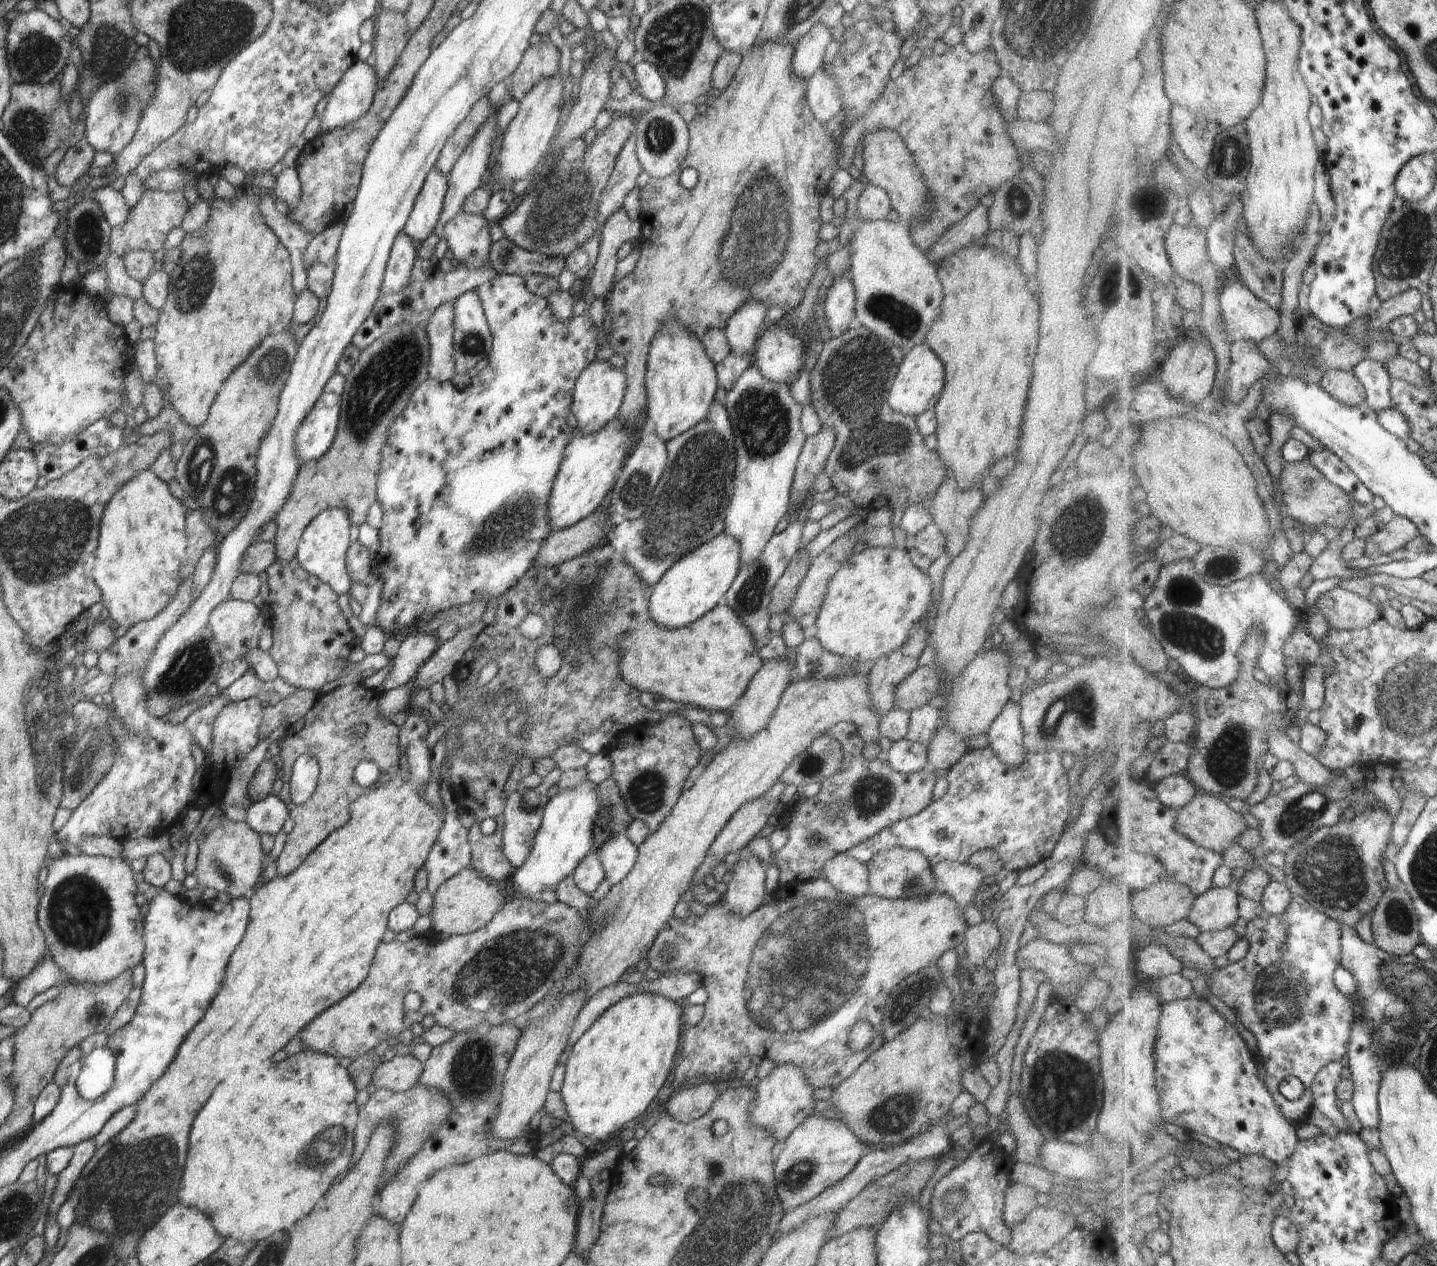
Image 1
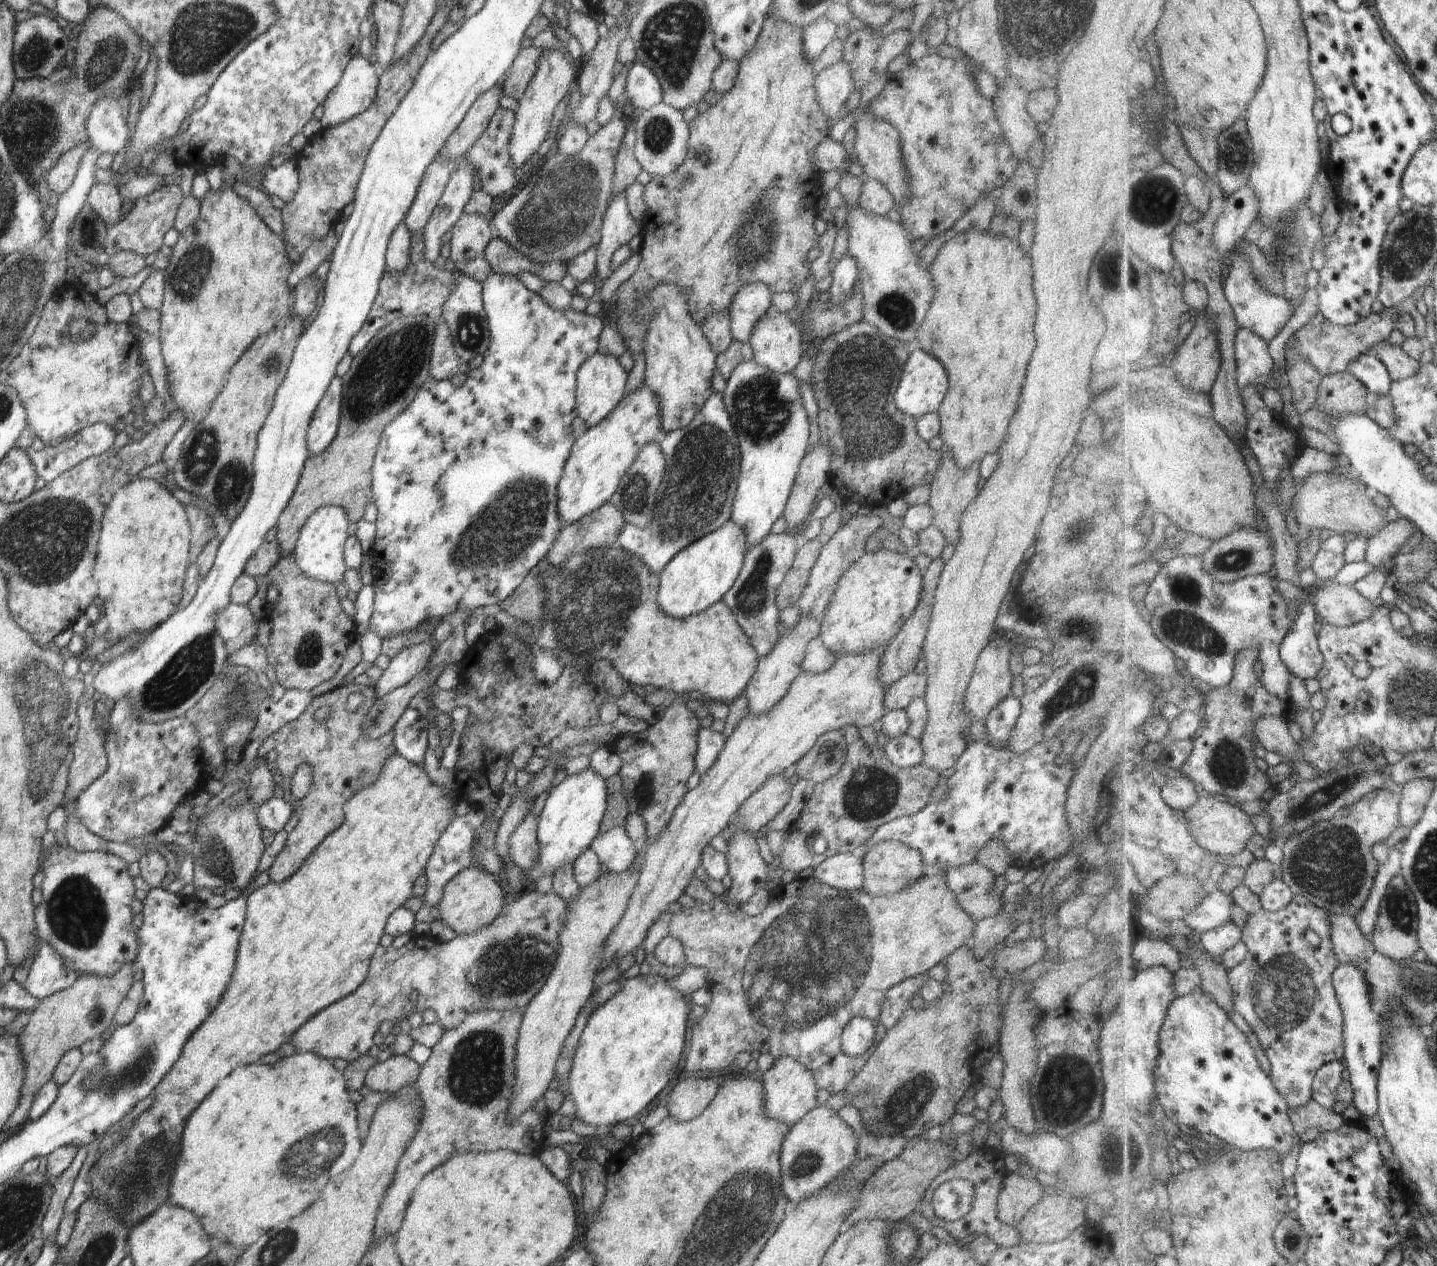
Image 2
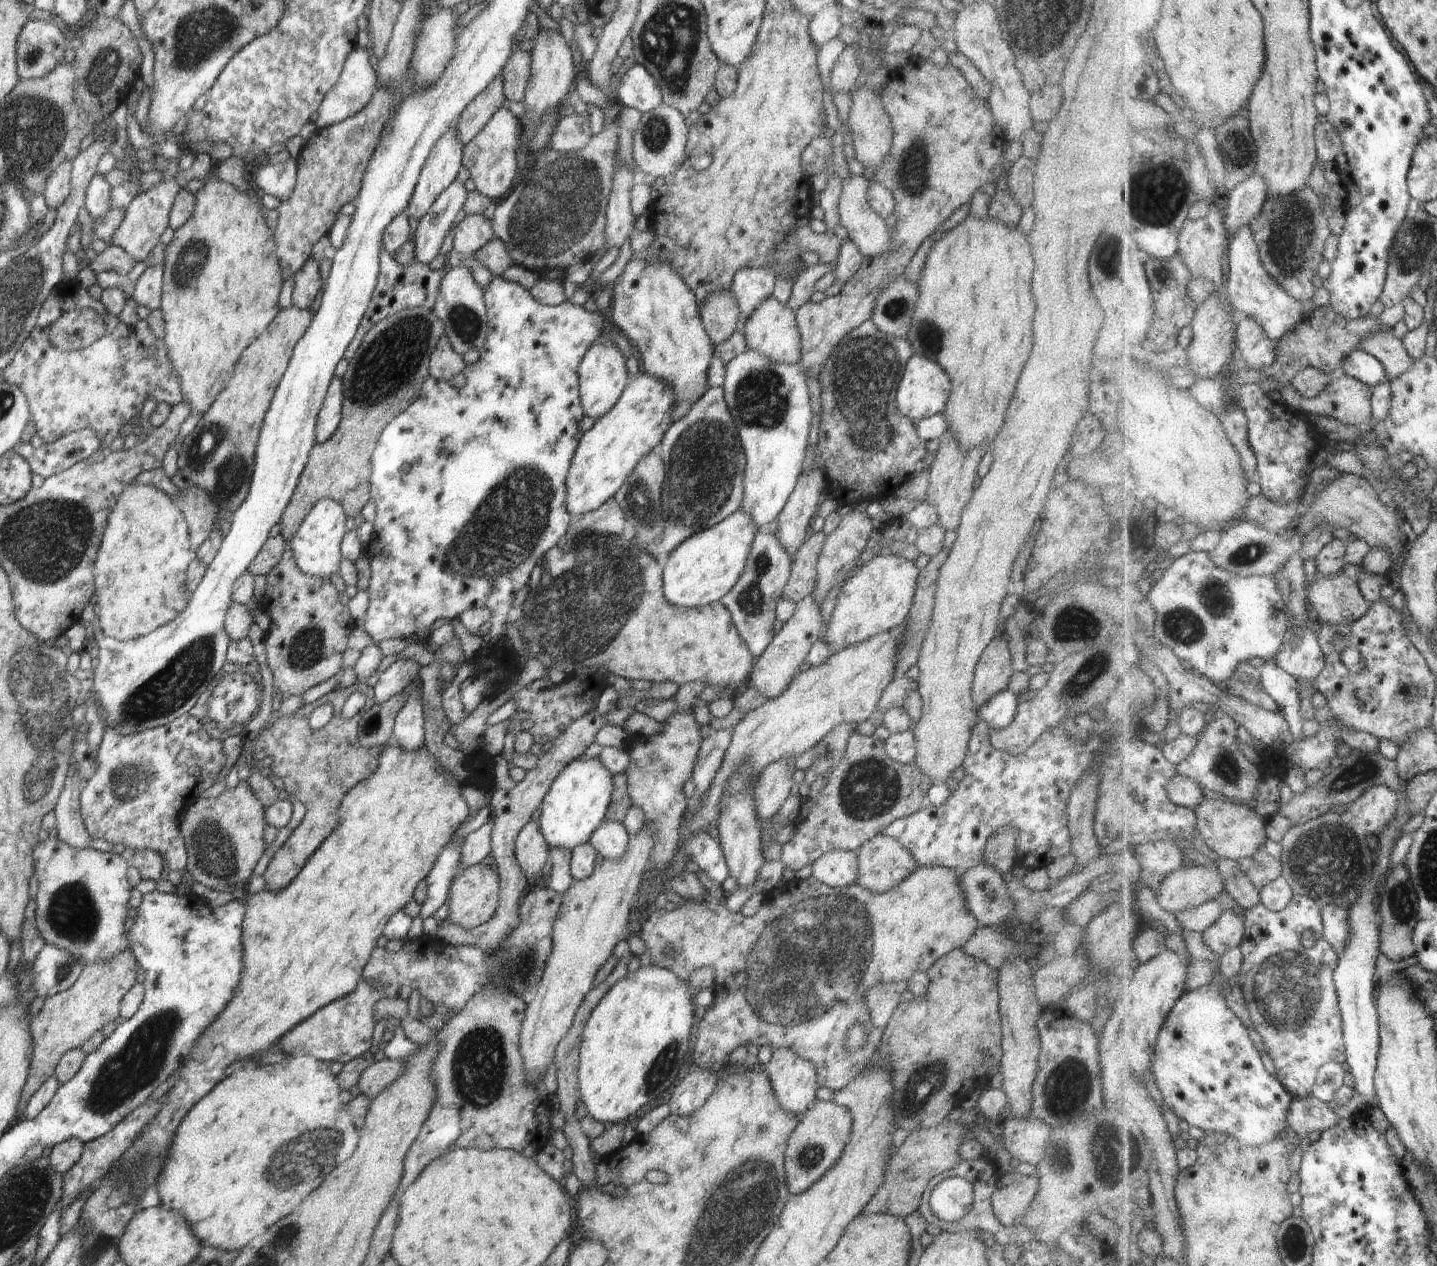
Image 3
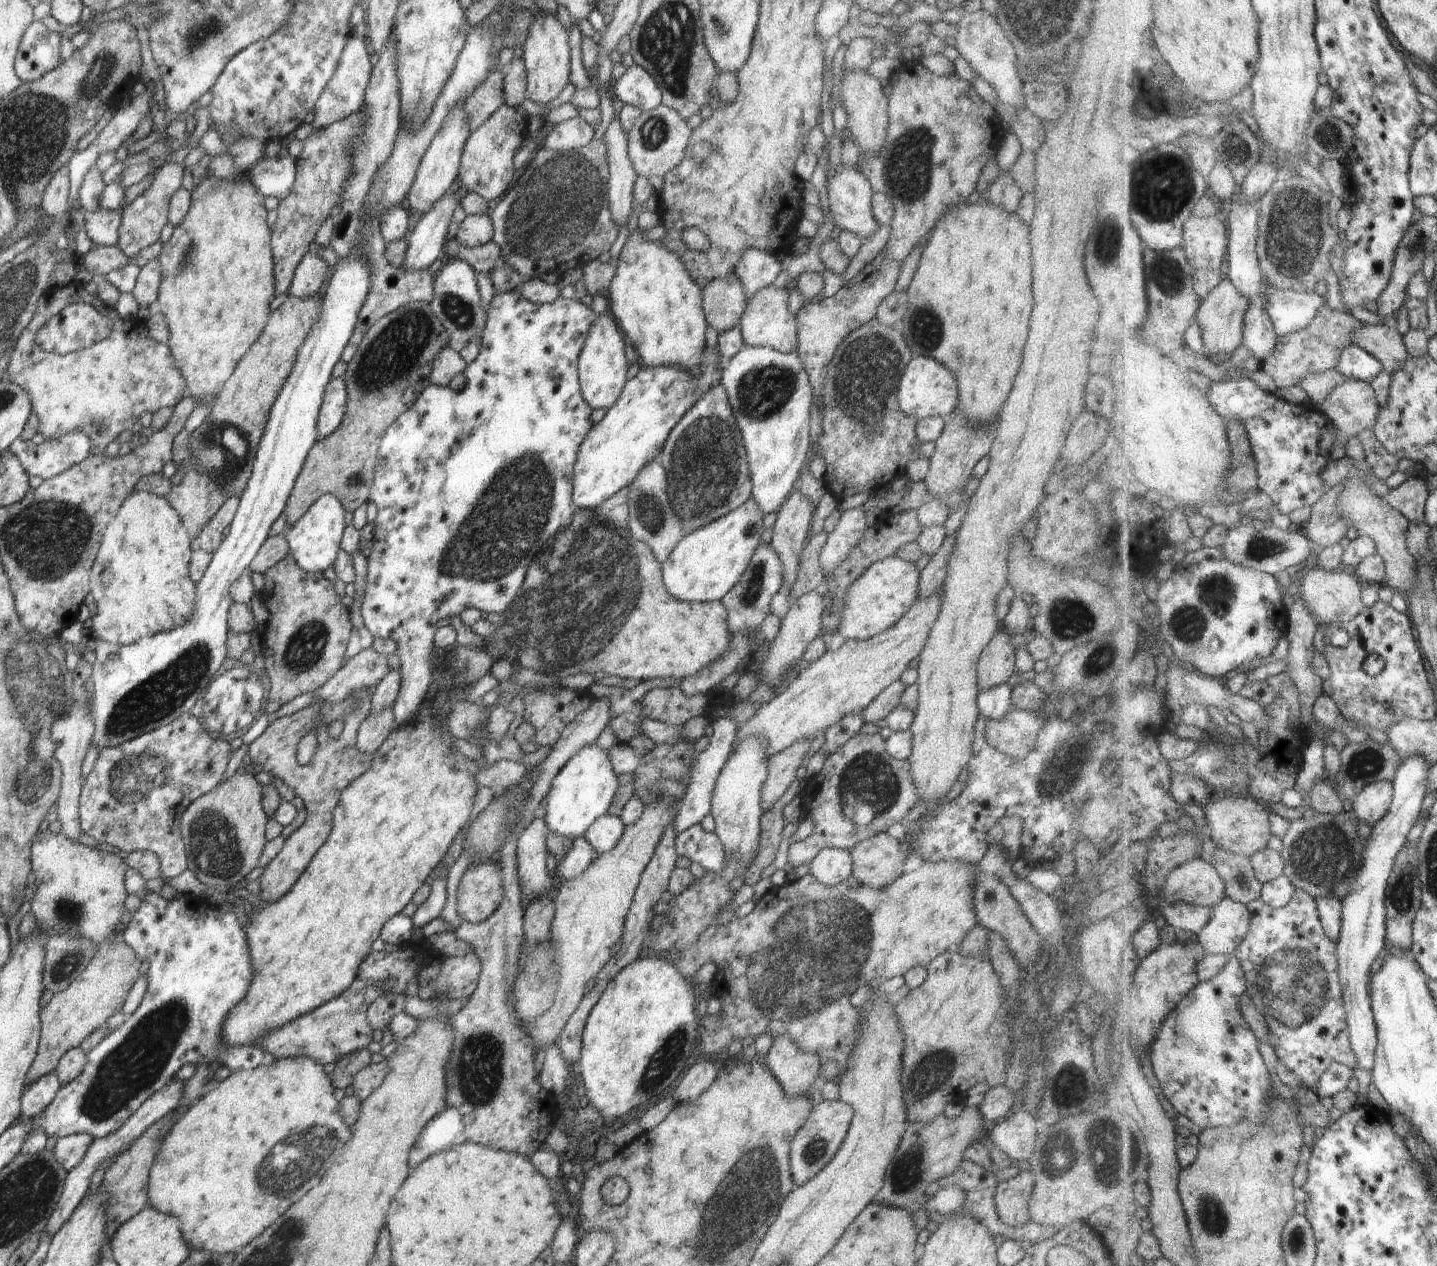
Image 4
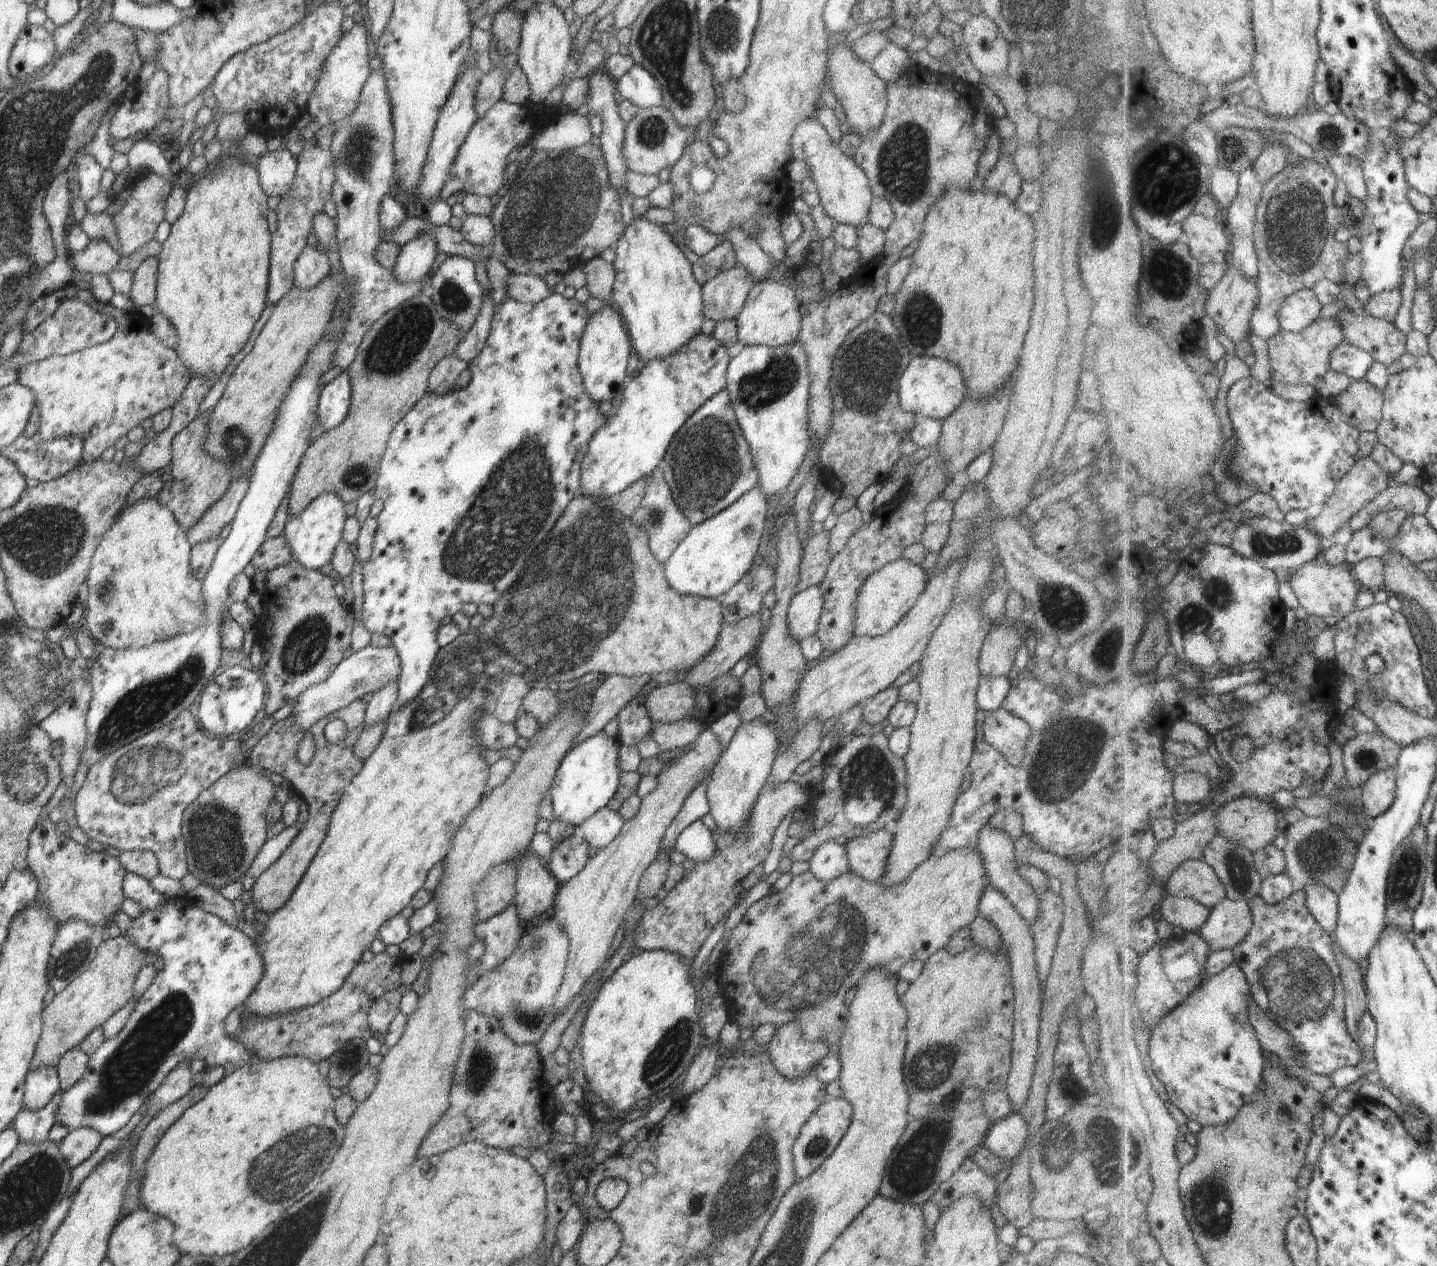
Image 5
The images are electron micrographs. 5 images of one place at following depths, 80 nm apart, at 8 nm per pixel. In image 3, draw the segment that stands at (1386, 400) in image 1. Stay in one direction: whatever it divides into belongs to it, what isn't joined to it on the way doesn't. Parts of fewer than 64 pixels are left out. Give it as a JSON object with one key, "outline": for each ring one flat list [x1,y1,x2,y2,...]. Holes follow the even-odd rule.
{"outline":[[1358,349,1345,362,1344,373,1358,378,1373,390,1378,384,1391,381,1386,366,1376,356,1363,349]]}

